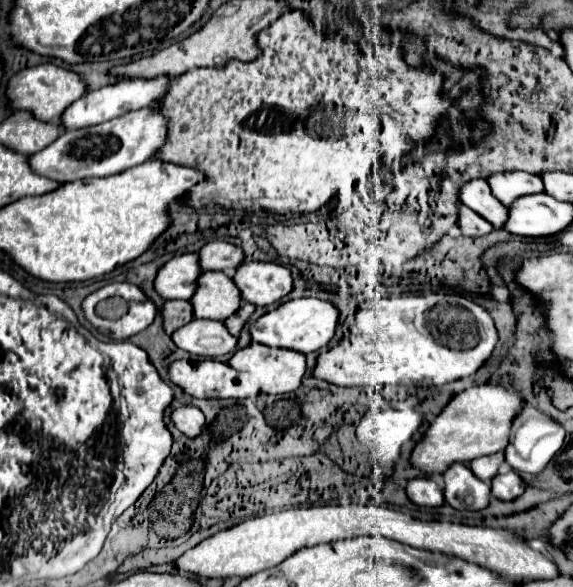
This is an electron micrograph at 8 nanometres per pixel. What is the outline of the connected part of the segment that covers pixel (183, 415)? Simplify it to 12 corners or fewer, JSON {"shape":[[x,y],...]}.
{"shape":[[195,406],[173,412],[173,422],[189,438],[205,428],[205,416]]}

